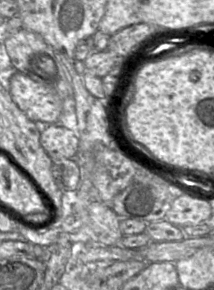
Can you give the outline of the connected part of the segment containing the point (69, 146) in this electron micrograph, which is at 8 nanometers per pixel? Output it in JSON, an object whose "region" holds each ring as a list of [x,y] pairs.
{"region":[[[61,125],[43,128],[40,144],[52,160],[75,158],[79,138],[72,130]]]}

